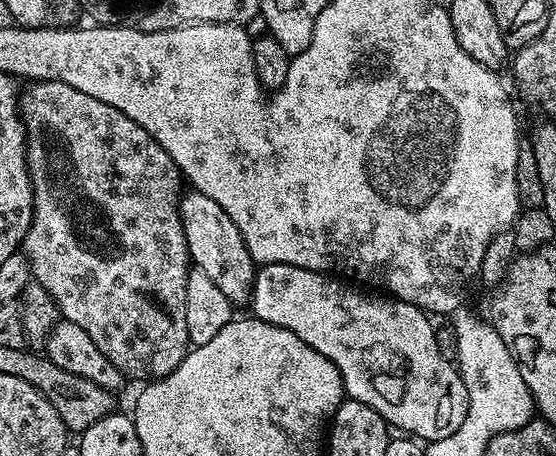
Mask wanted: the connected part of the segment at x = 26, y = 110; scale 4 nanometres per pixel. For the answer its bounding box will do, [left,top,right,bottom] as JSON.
[20,82,191,380]

